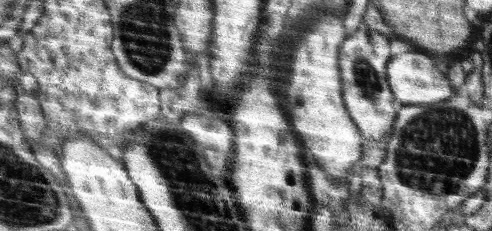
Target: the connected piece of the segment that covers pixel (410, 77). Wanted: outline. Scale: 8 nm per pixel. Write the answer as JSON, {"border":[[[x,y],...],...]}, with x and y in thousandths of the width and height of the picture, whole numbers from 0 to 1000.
{"border":[[[846,216],[797,242],[787,333],[797,403],[819,459],[890,450],[917,429],[921,403],[874,242]]]}

